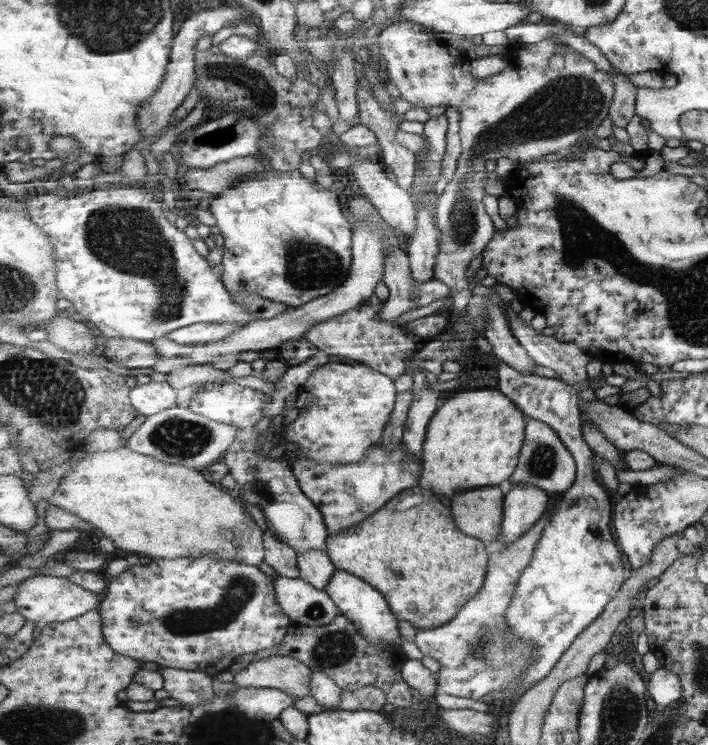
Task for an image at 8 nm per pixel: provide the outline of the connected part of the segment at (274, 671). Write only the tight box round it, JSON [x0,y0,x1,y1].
[233,656,314,698]

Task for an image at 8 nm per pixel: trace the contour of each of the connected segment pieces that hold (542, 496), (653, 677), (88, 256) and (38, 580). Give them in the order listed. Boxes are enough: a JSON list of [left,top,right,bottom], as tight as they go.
[[502,485,550,546],[648,665,684,707],[27,181,255,342],[14,575,103,625]]

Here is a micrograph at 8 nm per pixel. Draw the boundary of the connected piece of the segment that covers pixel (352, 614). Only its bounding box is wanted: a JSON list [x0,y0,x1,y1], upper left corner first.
[326,569,402,649]

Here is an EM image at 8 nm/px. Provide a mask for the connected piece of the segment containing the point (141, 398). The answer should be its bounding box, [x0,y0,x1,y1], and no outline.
[130,380,177,418]

